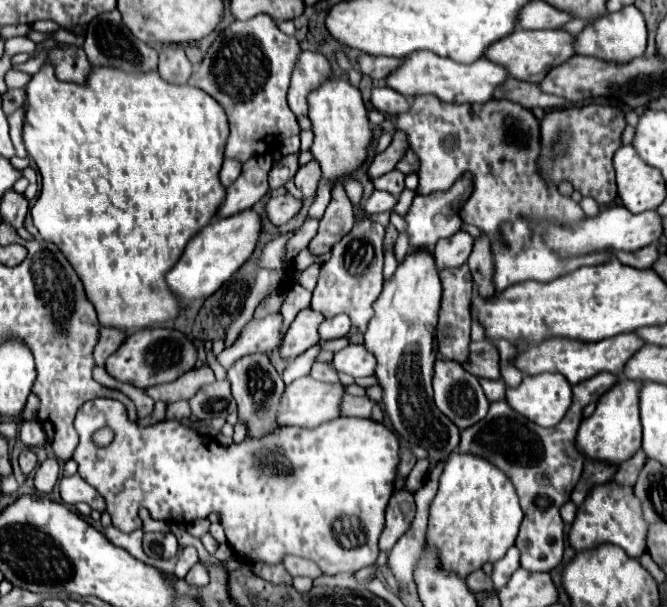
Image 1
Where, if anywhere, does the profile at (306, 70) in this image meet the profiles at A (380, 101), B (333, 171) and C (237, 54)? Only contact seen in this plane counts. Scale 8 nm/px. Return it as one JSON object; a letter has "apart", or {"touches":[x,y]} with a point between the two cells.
{"A":"apart","B":{"touches":[315,88]},"C":{"touches":[289,84]}}

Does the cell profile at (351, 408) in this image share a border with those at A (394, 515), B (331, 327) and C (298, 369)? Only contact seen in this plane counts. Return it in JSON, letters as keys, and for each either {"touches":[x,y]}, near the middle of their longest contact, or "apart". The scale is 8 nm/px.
{"A":"apart","B":"apart","C":"apart"}

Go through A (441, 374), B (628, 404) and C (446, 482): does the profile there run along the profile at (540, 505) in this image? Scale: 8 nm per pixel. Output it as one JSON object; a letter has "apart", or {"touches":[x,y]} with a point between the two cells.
{"A":{"touches":[474,423]},"B":{"touches":[575,440]},"C":{"touches":[509,479]}}

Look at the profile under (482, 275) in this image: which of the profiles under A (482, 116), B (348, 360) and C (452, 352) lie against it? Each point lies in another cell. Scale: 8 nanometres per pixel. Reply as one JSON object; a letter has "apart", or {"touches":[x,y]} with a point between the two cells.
{"A":{"touches":[493,258]},"B":"apart","C":{"touches":[471,277]}}

